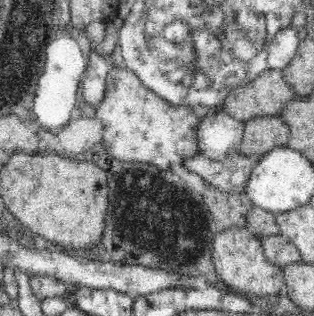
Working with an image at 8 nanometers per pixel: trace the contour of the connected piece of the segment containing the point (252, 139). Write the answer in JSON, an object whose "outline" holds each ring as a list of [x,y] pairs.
{"outline":[[[264,115],[254,117],[245,121],[244,140],[239,151],[243,154],[262,155],[263,151],[271,149],[274,144],[286,144],[286,142],[276,142],[276,132],[278,136],[290,134],[289,124],[280,115]]]}

